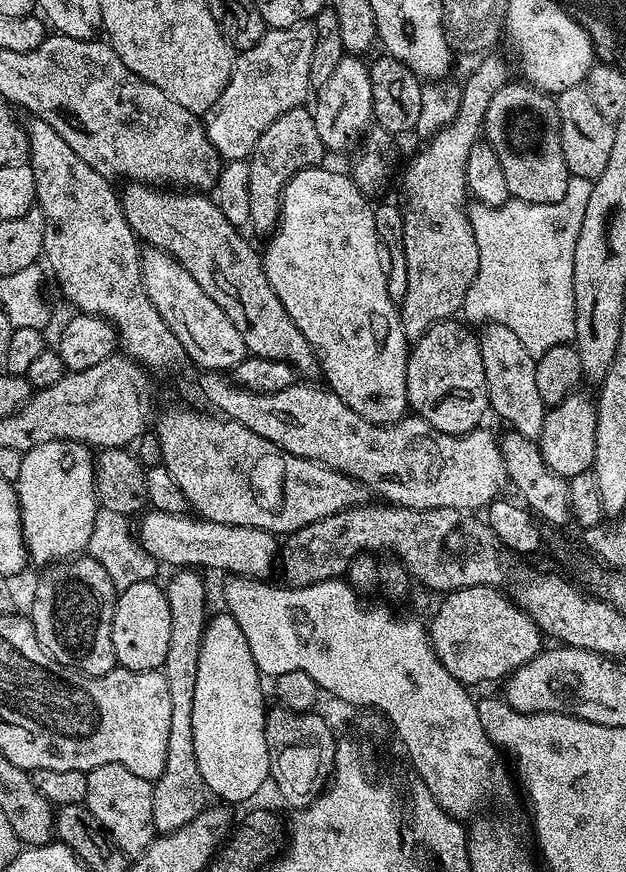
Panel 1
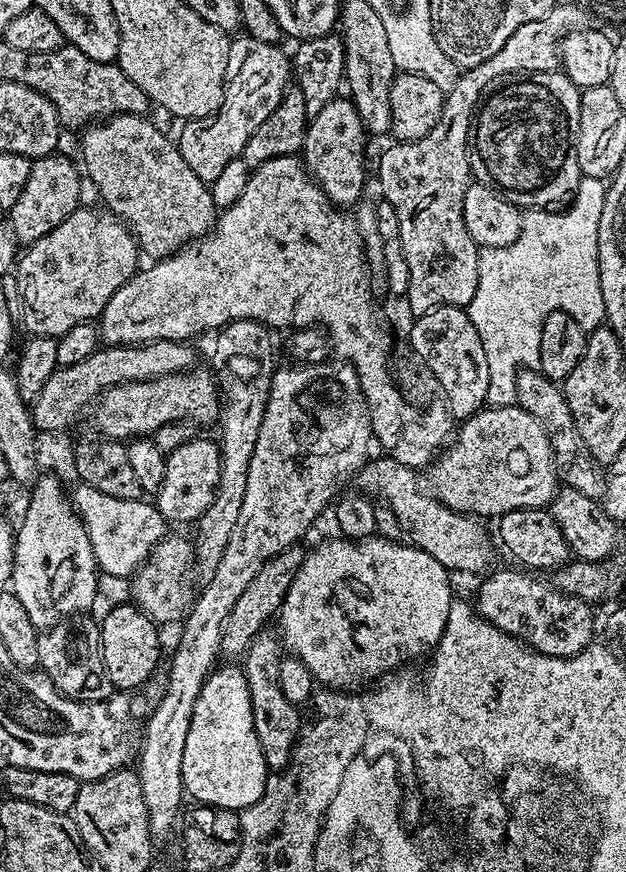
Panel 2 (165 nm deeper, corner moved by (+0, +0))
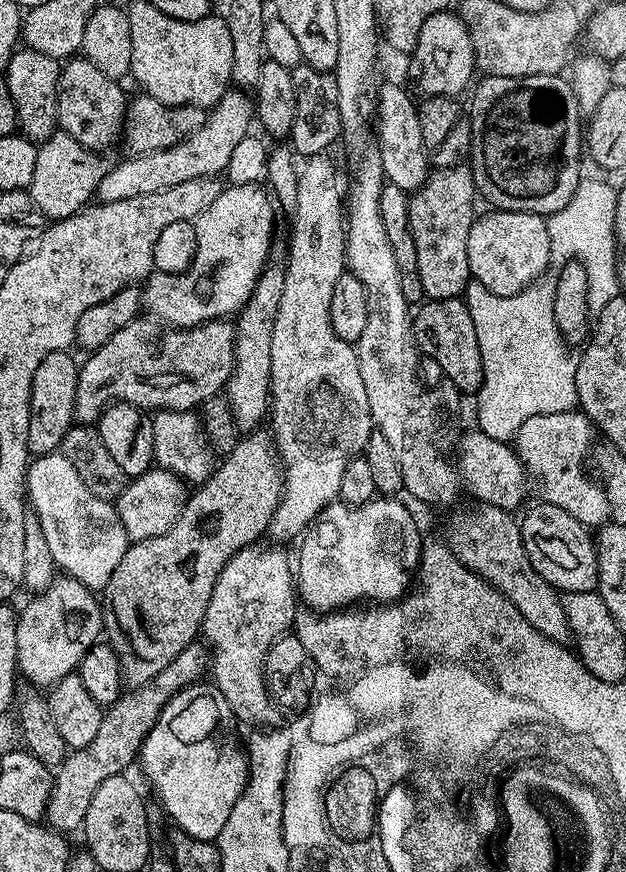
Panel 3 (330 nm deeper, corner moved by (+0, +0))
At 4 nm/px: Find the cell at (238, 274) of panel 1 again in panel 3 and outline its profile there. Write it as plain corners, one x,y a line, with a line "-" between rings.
72,58
61,67
60,70
60,89
58,90
58,128
59,131
70,134
82,146
86,146
91,152
103,153
104,148
108,148
112,143
119,141
122,136
122,129
126,119
126,96
120,89
120,80
112,80
94,62
87,58

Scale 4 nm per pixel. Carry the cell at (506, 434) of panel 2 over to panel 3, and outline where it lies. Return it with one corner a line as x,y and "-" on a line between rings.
547,412
526,418
514,437
516,456
524,463
525,473
540,483
540,492
547,503
558,506
578,518
589,529
596,530
609,523
610,509
603,484
588,477
584,460
589,459
594,447
594,425
583,412

